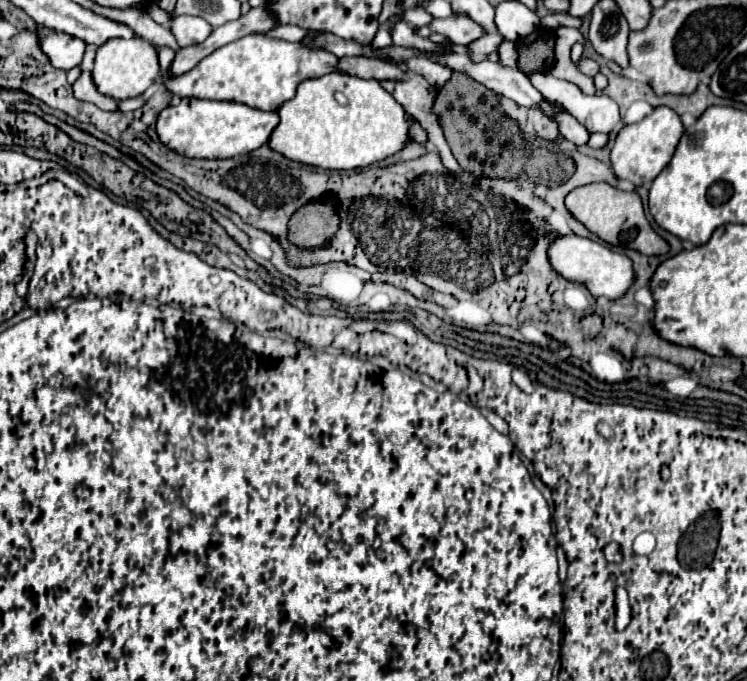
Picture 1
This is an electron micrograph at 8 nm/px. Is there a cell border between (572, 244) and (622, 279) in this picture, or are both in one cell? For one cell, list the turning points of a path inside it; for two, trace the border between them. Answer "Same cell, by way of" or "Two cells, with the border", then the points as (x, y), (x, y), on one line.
Same cell, by way of (594, 261)

